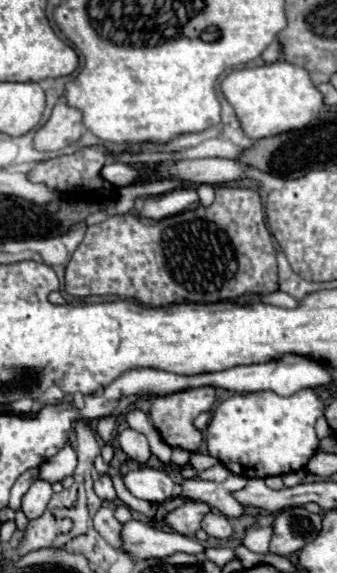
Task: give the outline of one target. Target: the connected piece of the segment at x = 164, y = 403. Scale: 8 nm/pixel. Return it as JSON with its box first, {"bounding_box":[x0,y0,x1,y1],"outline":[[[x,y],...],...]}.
{"bounding_box":[150,387,214,453],"outline":[[[198,387],[198,389],[188,389],[182,393],[168,395],[168,397],[154,397],[152,407],[150,407],[150,417],[166,445],[196,453],[200,449],[204,437],[202,437],[202,431],[198,431],[194,427],[194,419],[198,413],[210,411],[212,405],[214,405],[214,387]]]}

